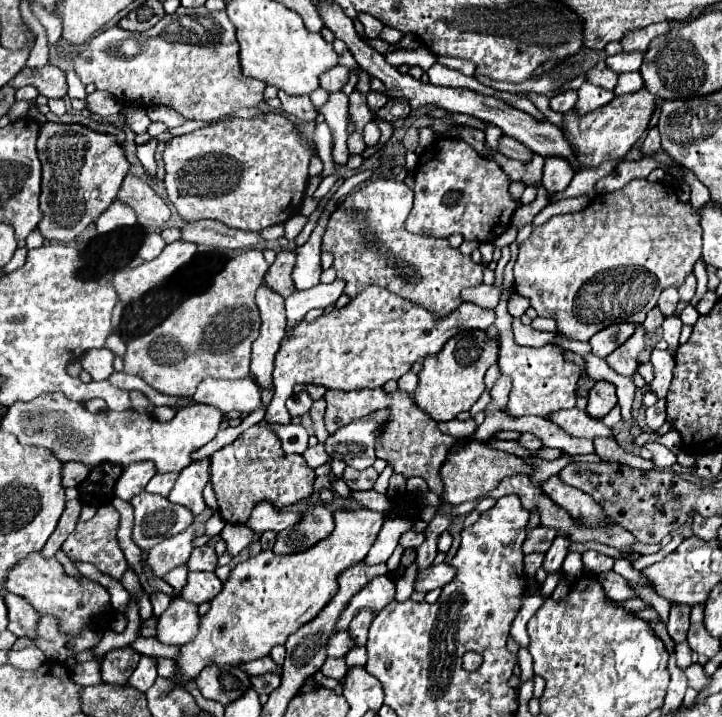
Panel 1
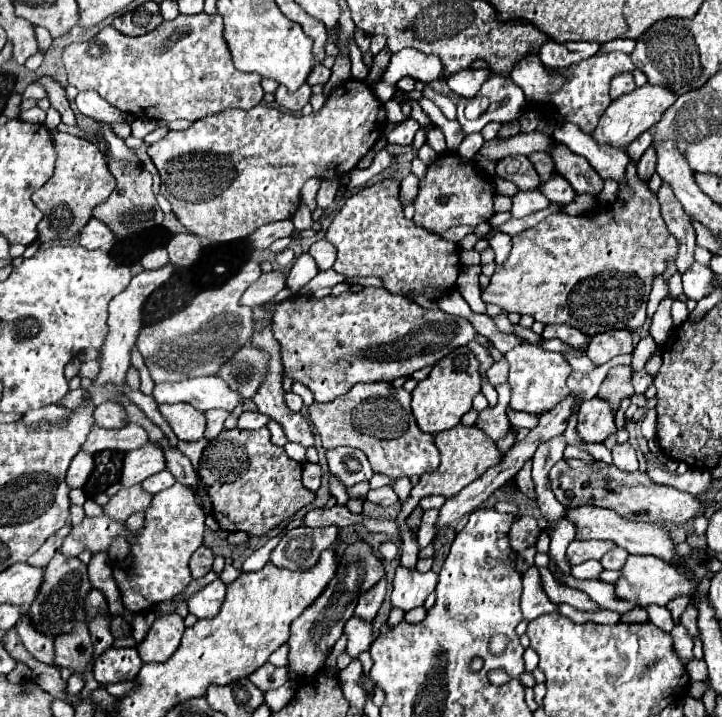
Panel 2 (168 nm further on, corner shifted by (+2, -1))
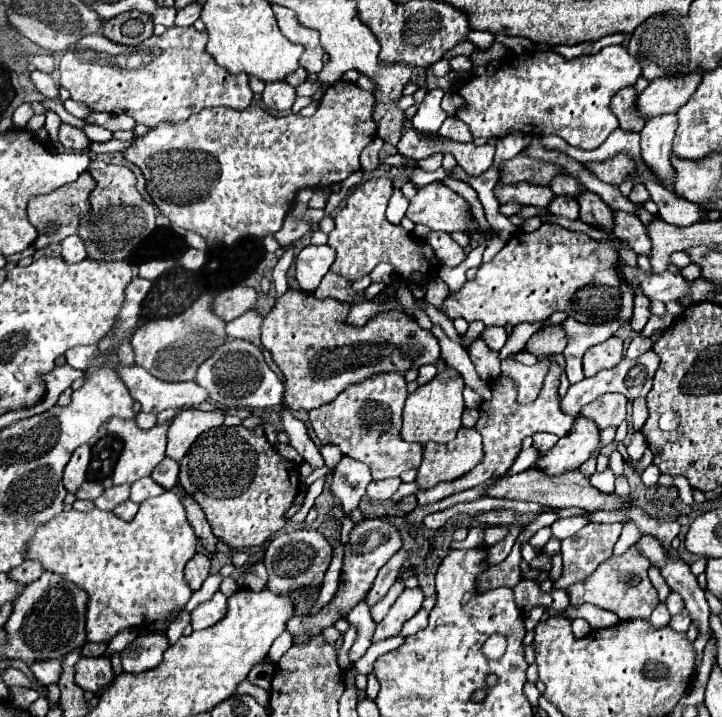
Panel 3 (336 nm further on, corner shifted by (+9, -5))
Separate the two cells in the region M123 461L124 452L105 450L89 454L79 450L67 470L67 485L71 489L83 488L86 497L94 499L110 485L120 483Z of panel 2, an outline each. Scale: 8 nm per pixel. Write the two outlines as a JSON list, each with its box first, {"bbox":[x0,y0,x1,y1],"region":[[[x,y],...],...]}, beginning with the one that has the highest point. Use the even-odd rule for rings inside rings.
[{"bbox":[67,450,94,489],"region":[[[79,450],[79,453],[71,460],[70,467],[67,470],[67,485],[71,489],[83,488],[93,469],[94,459],[92,454]]]},{"bbox":[83,450,124,499],"region":[[[105,450],[92,456],[94,469],[83,486],[83,491],[89,499],[94,499],[98,493],[105,492],[110,485],[120,483],[124,461],[124,452],[118,451]]]}]

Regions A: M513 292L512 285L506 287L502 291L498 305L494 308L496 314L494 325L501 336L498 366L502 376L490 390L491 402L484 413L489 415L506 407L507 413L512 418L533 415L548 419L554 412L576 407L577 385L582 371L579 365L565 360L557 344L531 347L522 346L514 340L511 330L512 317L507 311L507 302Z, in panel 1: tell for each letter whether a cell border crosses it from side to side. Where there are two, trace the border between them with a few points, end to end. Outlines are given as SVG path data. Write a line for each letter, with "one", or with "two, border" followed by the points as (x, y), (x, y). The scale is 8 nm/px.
A: two, border (502, 375), (504, 374), (511, 381), (506, 406)

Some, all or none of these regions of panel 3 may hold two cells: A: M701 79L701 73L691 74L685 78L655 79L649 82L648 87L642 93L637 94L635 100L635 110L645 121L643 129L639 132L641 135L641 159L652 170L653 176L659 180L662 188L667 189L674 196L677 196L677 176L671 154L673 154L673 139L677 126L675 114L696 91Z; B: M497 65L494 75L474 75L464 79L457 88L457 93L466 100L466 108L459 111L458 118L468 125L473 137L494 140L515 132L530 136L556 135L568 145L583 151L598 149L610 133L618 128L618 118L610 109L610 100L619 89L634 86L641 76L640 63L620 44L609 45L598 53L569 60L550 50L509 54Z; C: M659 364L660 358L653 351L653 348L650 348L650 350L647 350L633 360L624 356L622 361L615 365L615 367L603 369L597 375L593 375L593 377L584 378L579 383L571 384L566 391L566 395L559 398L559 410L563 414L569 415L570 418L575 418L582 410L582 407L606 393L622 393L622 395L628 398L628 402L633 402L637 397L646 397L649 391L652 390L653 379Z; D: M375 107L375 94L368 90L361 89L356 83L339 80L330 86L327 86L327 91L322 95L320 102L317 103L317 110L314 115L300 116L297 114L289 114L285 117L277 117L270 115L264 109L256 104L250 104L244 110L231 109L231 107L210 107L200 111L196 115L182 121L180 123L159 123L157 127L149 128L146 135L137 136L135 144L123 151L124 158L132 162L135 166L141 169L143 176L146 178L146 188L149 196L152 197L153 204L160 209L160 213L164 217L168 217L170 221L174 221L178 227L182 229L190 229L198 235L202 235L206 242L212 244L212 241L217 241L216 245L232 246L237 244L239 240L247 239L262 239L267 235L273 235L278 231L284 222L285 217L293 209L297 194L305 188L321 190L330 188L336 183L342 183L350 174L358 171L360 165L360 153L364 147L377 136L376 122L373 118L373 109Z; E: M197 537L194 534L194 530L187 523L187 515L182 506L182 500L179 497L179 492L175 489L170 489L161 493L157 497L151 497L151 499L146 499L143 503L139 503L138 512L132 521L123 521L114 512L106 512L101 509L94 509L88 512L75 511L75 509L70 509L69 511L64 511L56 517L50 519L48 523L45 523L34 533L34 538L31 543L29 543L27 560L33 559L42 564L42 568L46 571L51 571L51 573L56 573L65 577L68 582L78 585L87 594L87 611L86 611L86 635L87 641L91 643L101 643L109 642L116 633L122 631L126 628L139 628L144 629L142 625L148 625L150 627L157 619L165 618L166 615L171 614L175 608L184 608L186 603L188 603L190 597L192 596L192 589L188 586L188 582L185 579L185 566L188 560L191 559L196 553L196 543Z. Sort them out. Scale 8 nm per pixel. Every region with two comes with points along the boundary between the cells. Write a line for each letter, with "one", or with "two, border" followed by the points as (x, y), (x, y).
A: two, border (674, 114), (672, 112), (658, 114), (645, 121)
B: one
C: one
D: one
E: one

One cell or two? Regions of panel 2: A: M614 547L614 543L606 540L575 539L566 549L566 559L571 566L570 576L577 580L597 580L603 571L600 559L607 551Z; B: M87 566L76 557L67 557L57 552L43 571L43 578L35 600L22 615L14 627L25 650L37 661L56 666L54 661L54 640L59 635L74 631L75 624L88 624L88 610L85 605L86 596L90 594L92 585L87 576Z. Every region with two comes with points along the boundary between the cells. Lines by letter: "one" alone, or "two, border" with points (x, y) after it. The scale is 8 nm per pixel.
A: two, border (599, 560), (589, 559), (571, 566)
B: two, border (26, 613), (32, 626), (53, 640)

